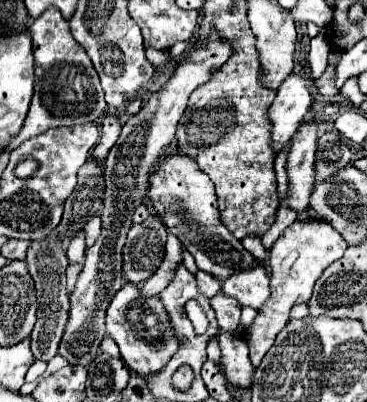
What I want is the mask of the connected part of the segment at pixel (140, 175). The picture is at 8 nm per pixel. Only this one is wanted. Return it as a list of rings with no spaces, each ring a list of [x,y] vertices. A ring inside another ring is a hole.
[[[210,33],[210,37],[204,41],[204,45],[196,47],[192,45],[184,59],[174,69],[174,75],[166,81],[166,85],[152,93],[148,103],[142,105],[142,109],[130,117],[118,141],[110,149],[104,165],[104,179],[106,179],[106,191],[104,191],[104,209],[102,209],[102,233],[98,241],[86,249],[86,261],[84,269],[78,277],[76,289],[70,295],[70,313],[68,323],[64,329],[64,337],[60,341],[58,353],[70,363],[70,365],[84,365],[88,367],[94,357],[98,355],[100,341],[106,335],[106,309],[118,289],[126,285],[126,279],[122,277],[122,247],[128,235],[128,229],[132,225],[132,211],[144,201],[146,187],[150,173],[156,171],[158,161],[168,153],[168,145],[174,139],[176,125],[186,109],[188,97],[194,89],[204,85],[212,71],[218,69],[222,63],[230,59],[232,45],[228,41],[220,41],[218,33]]]

